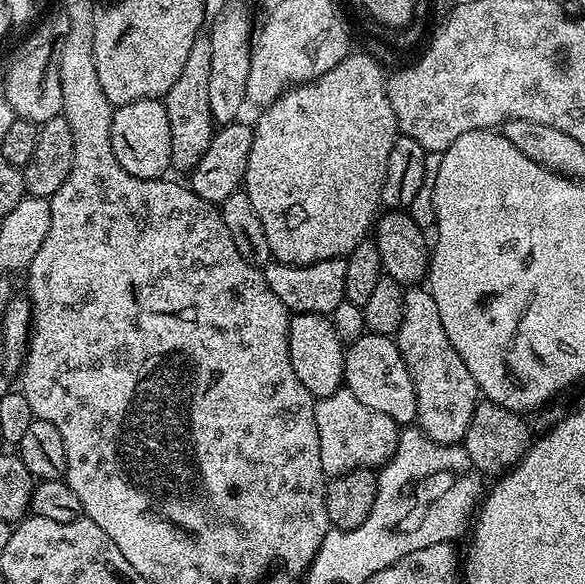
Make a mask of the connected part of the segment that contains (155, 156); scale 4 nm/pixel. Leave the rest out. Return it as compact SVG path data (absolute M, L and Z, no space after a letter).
M161 100L137 101L117 106L110 120L110 146L116 155L116 163L140 179L158 179L165 169L171 168L172 131L168 123L168 111Z

